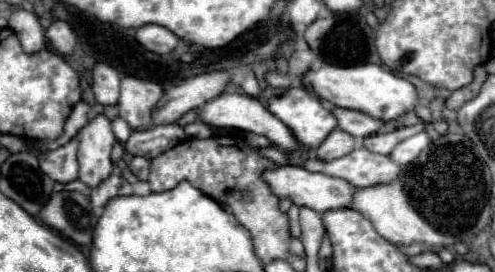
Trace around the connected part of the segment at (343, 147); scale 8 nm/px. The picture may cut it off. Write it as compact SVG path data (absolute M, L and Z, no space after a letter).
M335 128L317 148L317 156L323 160L335 160L349 154L353 148L355 148L355 138L351 134L345 134L345 130Z

